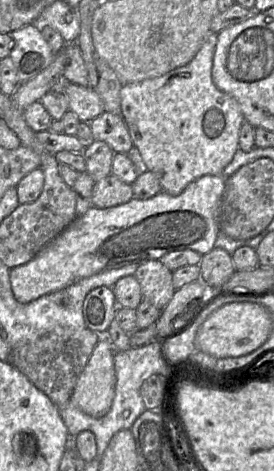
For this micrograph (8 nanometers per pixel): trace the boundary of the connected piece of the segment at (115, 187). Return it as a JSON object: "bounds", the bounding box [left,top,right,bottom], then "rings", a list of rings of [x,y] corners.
{"bounds":[92,174,132,209],"rings":[[[113,174],[107,175],[93,185],[92,206],[96,208],[104,209],[121,205],[132,198],[132,186]]]}

